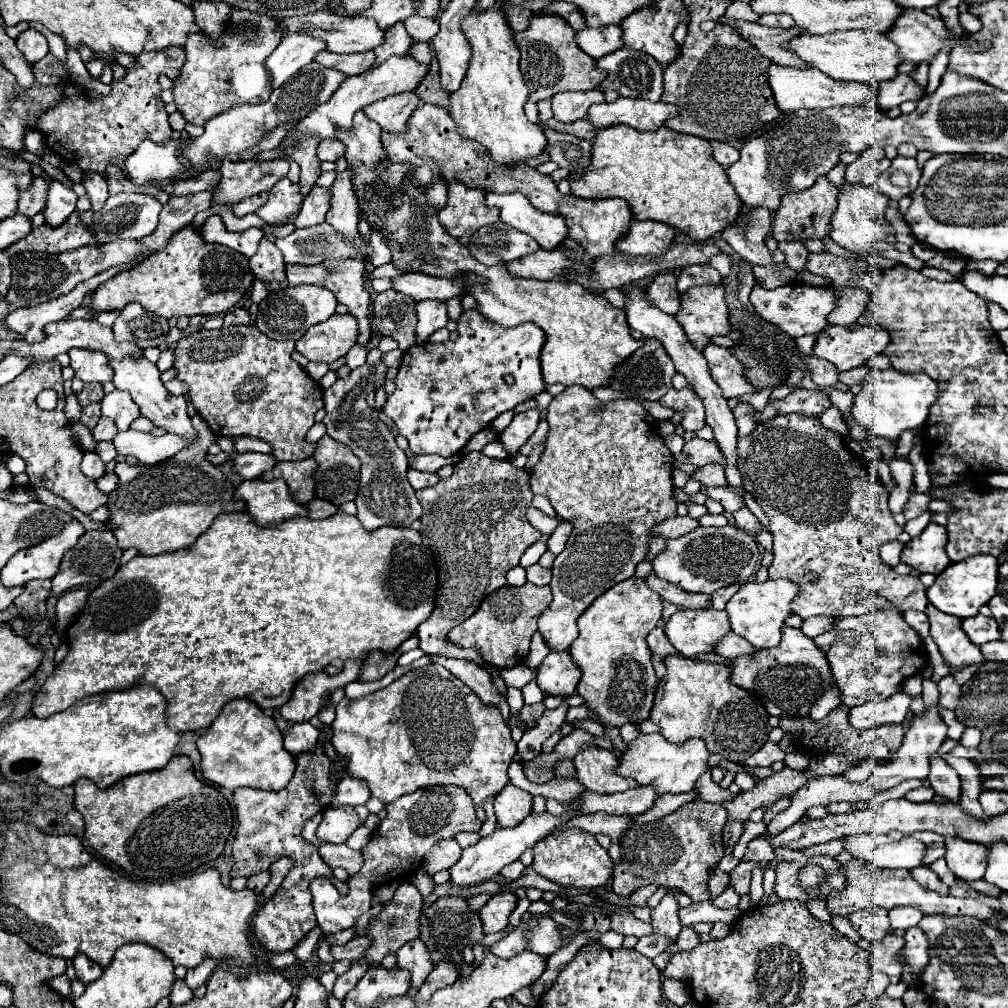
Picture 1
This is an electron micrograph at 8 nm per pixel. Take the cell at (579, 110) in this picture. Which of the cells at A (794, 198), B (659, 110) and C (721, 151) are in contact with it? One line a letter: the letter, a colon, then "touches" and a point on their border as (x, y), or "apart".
A: apart
B: touches (591, 106)
C: apart

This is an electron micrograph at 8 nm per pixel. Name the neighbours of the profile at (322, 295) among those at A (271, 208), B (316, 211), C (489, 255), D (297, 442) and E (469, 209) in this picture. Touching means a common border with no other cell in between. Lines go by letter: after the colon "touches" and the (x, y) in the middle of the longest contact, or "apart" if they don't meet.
A: apart
B: apart
C: apart
D: touches (270, 337)
E: apart

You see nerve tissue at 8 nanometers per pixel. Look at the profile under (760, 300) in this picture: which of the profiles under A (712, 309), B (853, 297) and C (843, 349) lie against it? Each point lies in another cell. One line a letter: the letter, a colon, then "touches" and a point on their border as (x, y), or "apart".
A: apart
B: touches (833, 308)
C: touches (822, 329)

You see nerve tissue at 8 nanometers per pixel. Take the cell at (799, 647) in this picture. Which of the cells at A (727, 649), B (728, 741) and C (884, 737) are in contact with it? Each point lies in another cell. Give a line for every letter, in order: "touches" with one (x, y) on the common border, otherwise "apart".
A: touches (744, 654)
B: touches (747, 691)
C: touches (794, 716)

